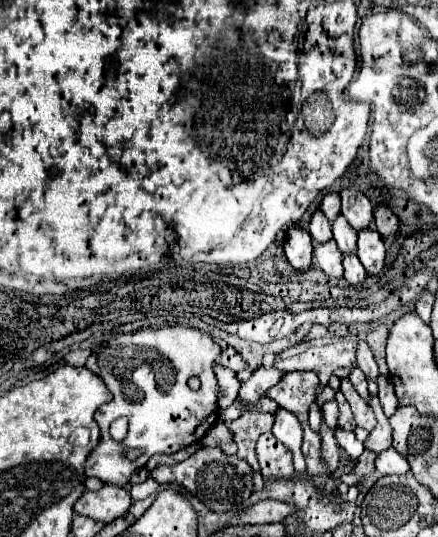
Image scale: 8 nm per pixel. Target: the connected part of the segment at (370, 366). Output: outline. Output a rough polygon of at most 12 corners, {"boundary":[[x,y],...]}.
{"boundary":[[359,342],[357,366],[377,380],[379,366],[367,342]]}

